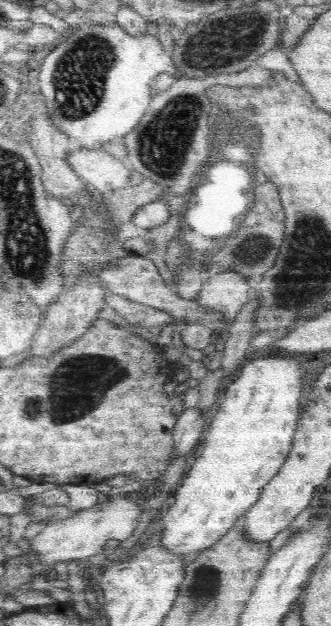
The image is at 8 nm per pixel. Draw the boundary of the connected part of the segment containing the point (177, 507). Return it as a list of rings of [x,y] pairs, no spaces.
[[[251,354],[240,366],[237,376],[225,390],[225,399],[215,411],[209,430],[204,434],[203,449],[197,459],[190,460],[185,477],[179,482],[176,501],[162,516],[160,544],[175,555],[199,553],[217,543],[244,517],[259,499],[262,489],[271,481],[288,459],[297,429],[299,401],[302,399],[301,367],[293,356]]]

